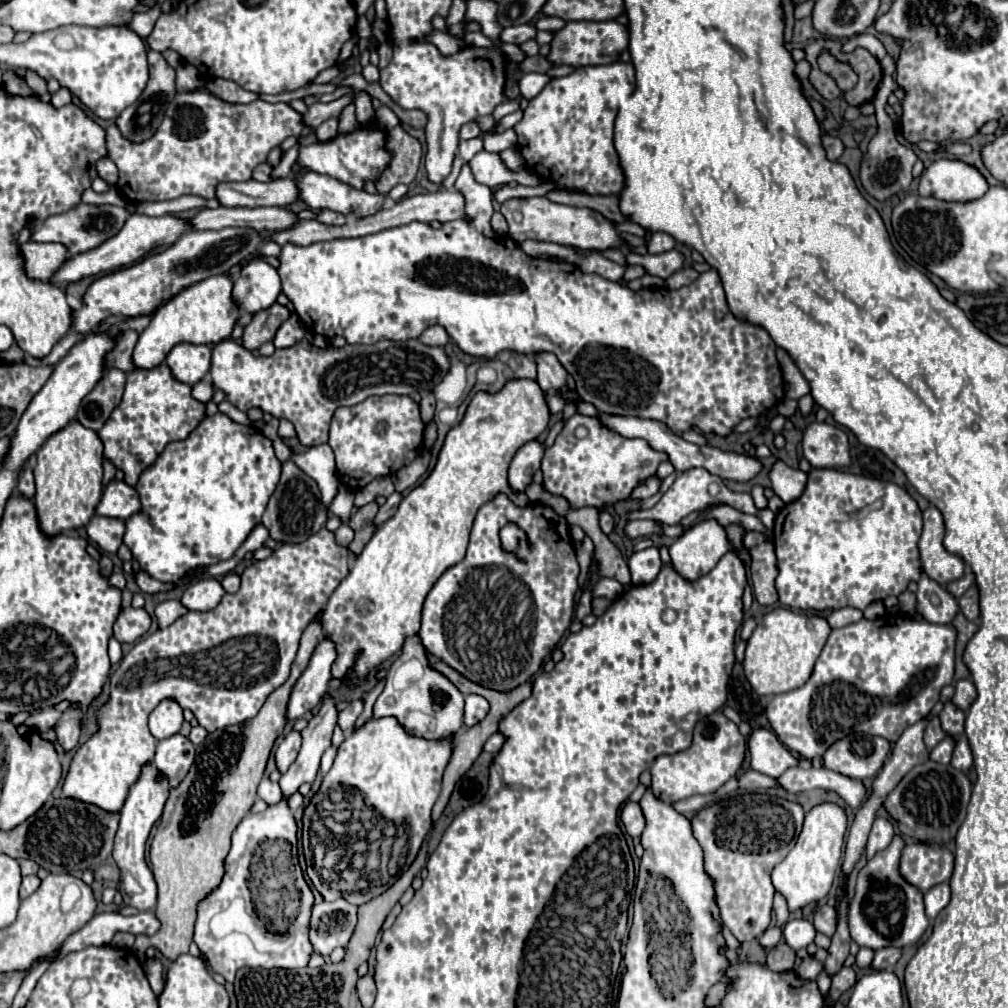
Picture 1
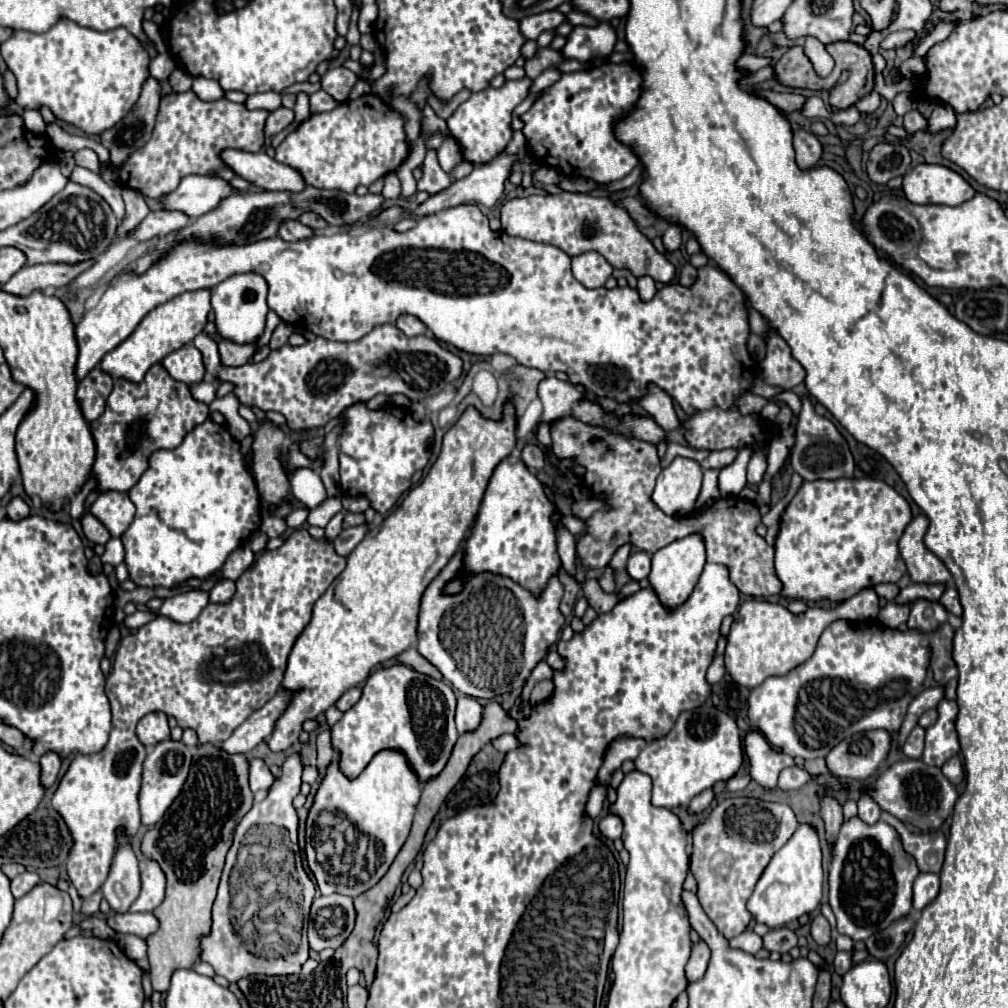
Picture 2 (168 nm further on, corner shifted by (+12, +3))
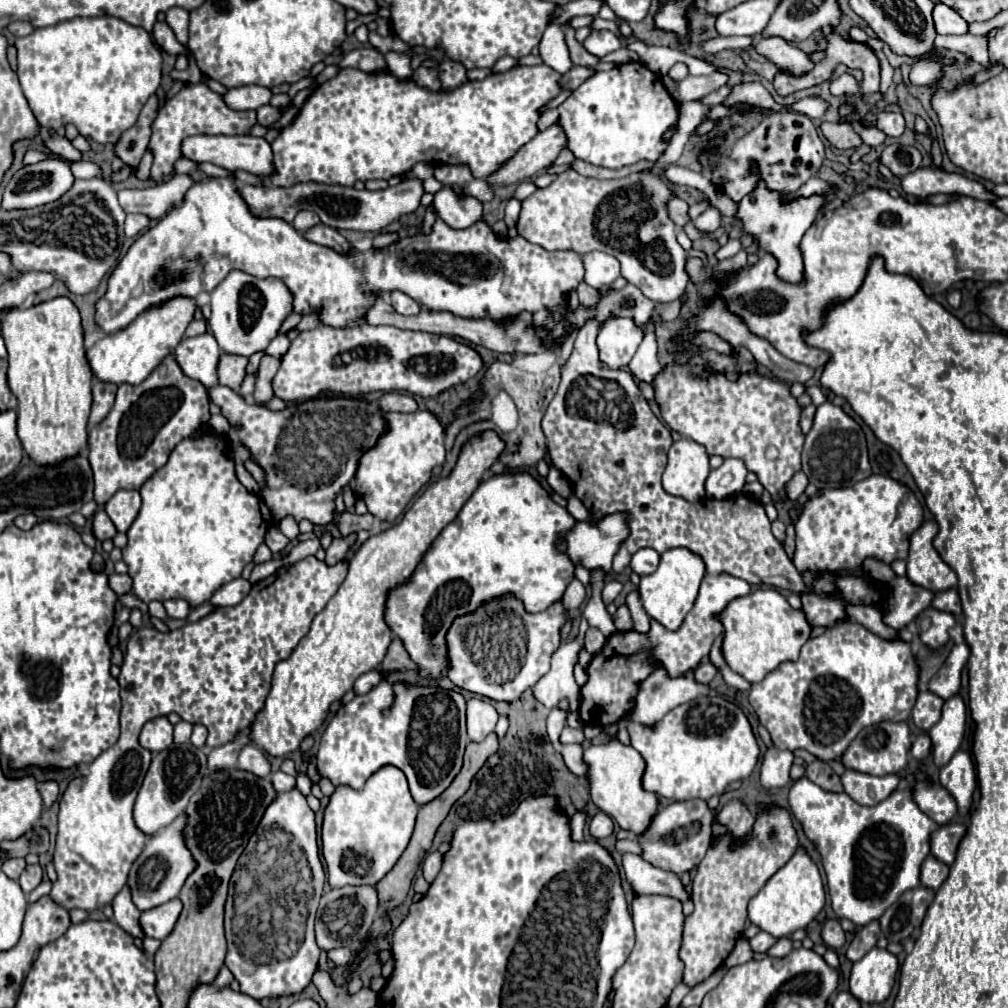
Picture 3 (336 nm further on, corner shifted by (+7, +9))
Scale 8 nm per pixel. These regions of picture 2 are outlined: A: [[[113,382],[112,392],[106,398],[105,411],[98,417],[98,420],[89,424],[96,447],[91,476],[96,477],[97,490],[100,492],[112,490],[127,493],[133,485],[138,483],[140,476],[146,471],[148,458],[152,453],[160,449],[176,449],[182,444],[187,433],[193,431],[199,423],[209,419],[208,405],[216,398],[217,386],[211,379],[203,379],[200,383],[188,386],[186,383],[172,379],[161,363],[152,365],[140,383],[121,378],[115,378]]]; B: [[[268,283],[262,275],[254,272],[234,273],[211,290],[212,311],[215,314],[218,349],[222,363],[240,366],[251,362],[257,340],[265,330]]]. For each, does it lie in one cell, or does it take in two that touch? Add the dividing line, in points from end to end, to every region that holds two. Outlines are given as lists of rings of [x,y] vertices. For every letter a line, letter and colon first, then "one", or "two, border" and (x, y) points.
A: two, border (189, 386), (189, 392), (196, 399), (207, 405)
B: two, border (220, 338), (225, 337), (238, 343), (256, 340)

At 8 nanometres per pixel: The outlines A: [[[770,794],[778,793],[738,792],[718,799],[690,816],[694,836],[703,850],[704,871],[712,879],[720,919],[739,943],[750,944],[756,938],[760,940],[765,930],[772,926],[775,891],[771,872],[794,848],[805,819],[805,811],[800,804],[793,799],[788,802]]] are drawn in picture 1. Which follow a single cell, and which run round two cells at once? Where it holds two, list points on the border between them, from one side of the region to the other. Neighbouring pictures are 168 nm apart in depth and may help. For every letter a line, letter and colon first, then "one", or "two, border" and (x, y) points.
A: one

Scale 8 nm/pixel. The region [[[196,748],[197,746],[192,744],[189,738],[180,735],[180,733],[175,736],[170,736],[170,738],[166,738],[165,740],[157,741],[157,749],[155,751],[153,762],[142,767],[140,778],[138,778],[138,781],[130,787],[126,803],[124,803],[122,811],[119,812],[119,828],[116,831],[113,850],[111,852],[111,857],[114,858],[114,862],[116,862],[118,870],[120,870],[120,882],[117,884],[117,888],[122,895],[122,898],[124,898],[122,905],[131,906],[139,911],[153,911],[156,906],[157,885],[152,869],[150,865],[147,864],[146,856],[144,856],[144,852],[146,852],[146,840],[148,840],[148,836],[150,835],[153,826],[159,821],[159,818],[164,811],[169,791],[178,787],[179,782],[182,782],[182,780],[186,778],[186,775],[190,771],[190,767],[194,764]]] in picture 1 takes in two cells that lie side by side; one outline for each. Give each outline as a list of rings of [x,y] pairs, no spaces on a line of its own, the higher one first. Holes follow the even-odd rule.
[[[180,733],[157,741],[157,749],[151,764],[158,771],[159,779],[168,781],[169,791],[177,788],[179,782],[186,778],[194,764],[196,748],[189,738]]]
[[[149,763],[142,767],[140,778],[130,787],[126,803],[119,812],[119,828],[111,852],[111,857],[120,870],[120,882],[117,888],[124,898],[122,905],[131,906],[139,911],[153,911],[157,903],[156,881],[144,852],[146,852],[146,840],[161,817],[168,796],[168,781],[159,779],[158,771]]]

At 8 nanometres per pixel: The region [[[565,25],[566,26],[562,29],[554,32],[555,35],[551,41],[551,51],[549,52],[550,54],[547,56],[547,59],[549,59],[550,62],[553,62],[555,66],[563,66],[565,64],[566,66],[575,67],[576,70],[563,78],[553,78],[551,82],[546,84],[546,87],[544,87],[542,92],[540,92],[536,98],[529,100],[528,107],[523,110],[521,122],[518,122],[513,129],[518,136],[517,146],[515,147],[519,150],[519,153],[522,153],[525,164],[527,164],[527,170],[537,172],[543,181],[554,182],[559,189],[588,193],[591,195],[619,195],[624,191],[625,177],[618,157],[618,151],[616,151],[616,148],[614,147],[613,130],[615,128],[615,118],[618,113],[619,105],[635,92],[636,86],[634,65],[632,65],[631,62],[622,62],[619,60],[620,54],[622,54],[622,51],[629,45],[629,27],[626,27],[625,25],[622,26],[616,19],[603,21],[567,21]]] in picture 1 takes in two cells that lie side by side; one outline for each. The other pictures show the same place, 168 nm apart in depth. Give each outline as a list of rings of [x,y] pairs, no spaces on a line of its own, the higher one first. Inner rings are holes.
[[[616,19],[603,21],[567,21],[562,29],[557,30],[551,41],[551,51],[547,56],[555,66],[607,65],[619,61],[620,54],[629,45],[629,27],[622,26]]]
[[[620,60],[607,65],[578,67],[574,72],[564,76],[563,78],[553,78],[551,82],[546,84],[546,87],[544,87],[542,92],[540,92],[536,98],[529,100],[528,107],[523,110],[521,122],[518,122],[513,129],[518,136],[517,146],[515,147],[519,150],[519,153],[522,153],[525,164],[527,164],[527,170],[537,172],[543,181],[554,182],[559,189],[603,196],[621,194],[625,187],[625,177],[618,157],[618,151],[616,151],[616,148],[614,147],[613,130],[615,128],[615,118],[618,113],[619,105],[635,92],[635,86],[636,78],[634,65],[632,65],[631,62],[622,62]]]

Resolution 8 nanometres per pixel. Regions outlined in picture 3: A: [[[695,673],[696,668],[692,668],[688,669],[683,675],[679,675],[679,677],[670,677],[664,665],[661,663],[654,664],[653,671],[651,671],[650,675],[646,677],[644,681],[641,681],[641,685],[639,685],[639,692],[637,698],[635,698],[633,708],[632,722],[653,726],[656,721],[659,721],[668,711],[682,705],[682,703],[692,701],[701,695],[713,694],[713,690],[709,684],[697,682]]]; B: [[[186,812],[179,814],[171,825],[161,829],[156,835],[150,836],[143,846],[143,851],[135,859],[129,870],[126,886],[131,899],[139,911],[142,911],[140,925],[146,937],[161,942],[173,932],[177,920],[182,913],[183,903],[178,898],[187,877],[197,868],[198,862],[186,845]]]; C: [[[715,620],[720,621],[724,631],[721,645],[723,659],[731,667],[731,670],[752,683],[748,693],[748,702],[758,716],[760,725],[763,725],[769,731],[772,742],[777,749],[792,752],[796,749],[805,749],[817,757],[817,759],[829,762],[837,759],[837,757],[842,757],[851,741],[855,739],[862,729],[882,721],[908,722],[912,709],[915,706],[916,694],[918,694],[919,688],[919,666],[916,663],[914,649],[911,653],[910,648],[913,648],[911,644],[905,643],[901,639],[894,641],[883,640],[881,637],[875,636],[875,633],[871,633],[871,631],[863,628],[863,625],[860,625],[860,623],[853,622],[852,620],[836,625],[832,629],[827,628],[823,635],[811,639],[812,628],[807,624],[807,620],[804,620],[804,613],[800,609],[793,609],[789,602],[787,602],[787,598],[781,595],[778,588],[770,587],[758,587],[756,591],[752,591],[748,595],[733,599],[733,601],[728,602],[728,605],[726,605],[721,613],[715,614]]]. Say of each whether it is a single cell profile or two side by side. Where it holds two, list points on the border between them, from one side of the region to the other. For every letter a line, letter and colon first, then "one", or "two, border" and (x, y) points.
A: one
B: two, border (177, 898), (171, 898), (155, 908), (149, 908), (142, 912)
C: two, border (809, 637), (799, 649), (799, 656), (795, 660), (783, 662), (761, 680), (752, 684)

